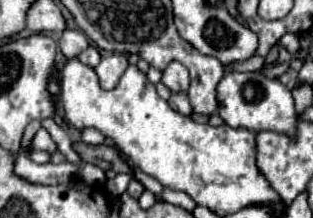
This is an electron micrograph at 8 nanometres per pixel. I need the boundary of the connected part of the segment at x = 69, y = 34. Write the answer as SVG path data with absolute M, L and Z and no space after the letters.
M66 29L59 40L59 48L67 58L75 58L88 48L89 42L85 33L81 30Z

